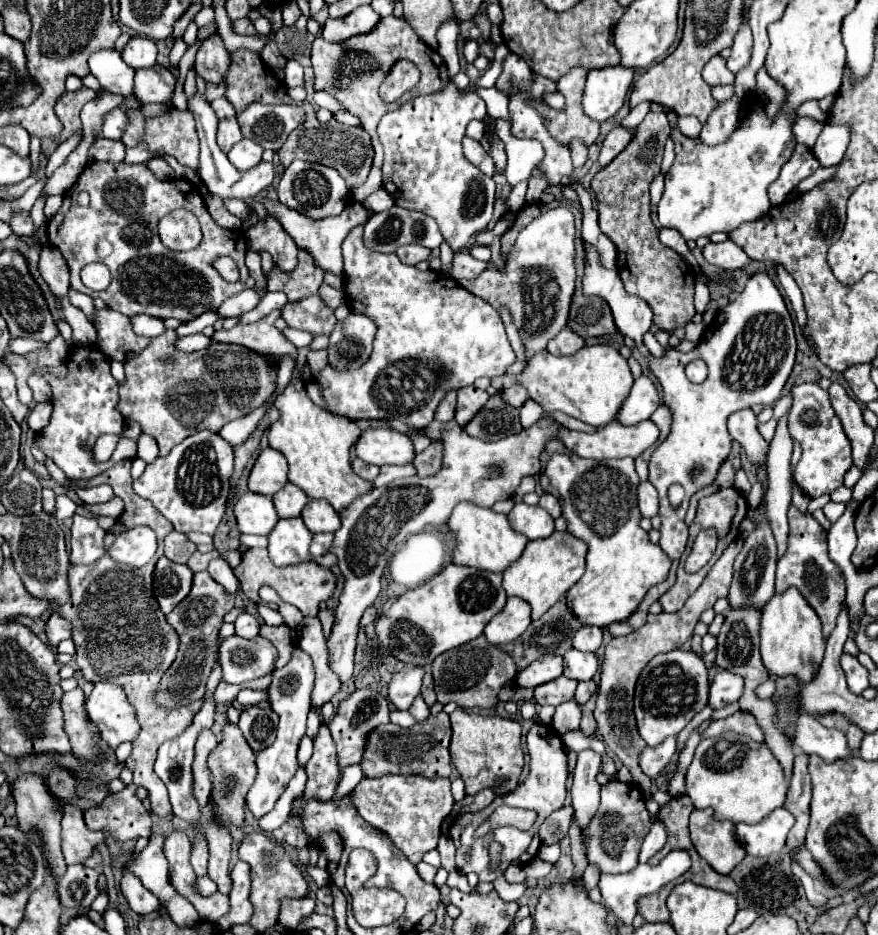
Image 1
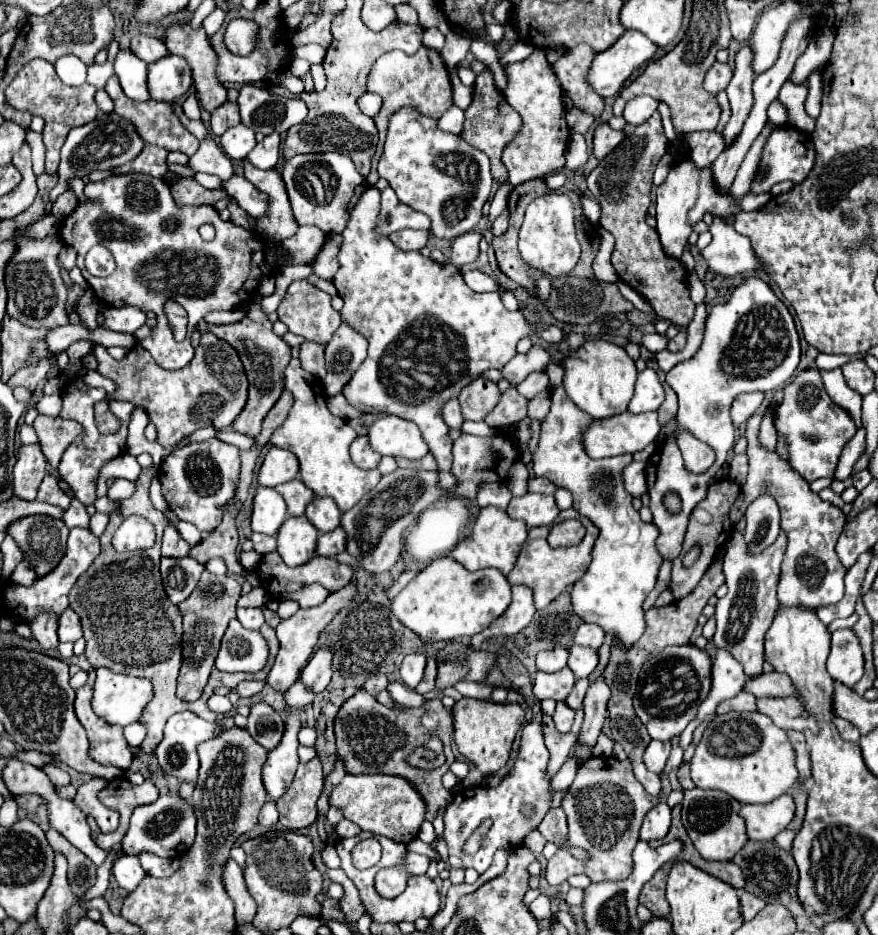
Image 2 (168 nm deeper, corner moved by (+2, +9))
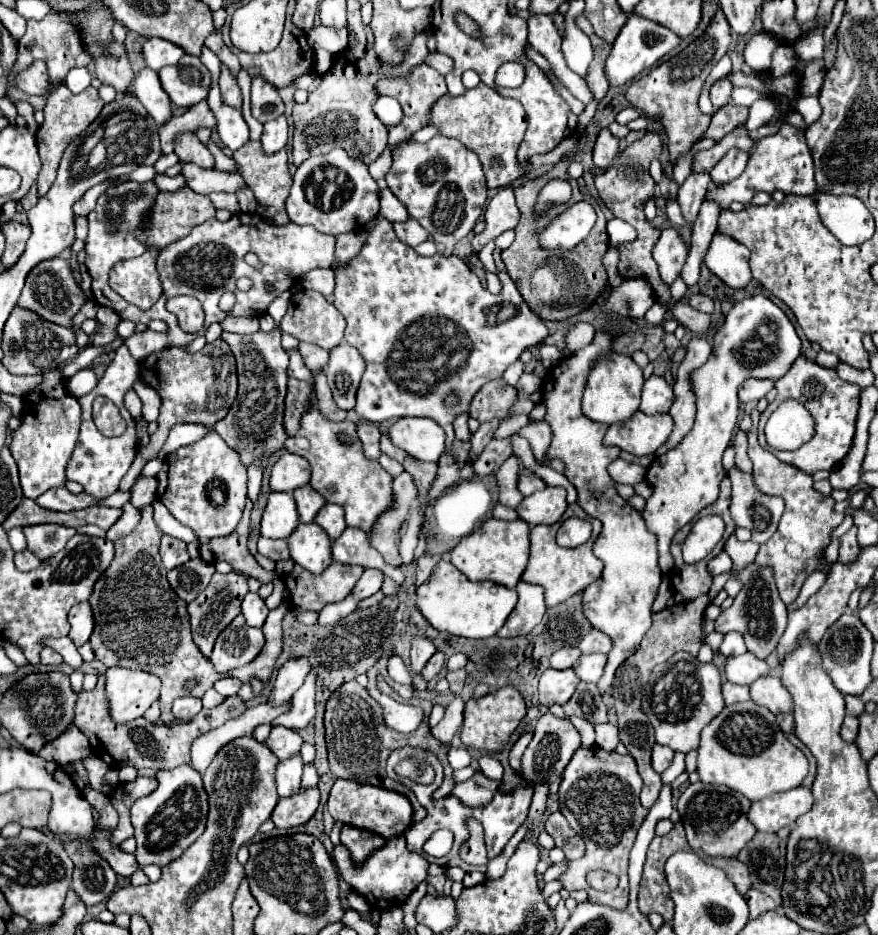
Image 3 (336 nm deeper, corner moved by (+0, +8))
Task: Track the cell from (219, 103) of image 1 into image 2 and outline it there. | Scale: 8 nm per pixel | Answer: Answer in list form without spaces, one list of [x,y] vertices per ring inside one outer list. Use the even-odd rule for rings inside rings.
[[[174,22],[166,28],[166,34],[164,34],[164,44],[168,46],[168,50],[172,54],[178,54],[178,56],[184,56],[188,60],[188,64],[192,66],[192,72],[194,72],[194,92],[196,92],[196,98],[200,100],[200,106],[206,110],[206,112],[214,112],[214,108],[218,108],[220,104],[226,102],[226,88],[220,84],[220,80],[216,78],[216,52],[210,44],[210,38],[206,36],[204,28],[192,28],[190,22]]]

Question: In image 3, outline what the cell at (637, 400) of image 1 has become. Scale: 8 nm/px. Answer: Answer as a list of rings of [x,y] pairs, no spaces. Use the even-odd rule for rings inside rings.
[[[652,375],[650,379],[644,381],[642,401],[640,401],[642,413],[646,413],[646,415],[668,413],[672,401],[674,401],[674,393],[672,393],[672,387],[664,381],[664,377]]]

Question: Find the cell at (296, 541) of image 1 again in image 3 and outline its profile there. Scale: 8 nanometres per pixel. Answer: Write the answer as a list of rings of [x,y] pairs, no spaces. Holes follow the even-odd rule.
[[[300,523],[294,529],[294,535],[290,535],[286,541],[290,549],[290,559],[310,573],[322,573],[322,569],[326,569],[332,563],[332,541],[326,535],[326,531],[316,523]]]

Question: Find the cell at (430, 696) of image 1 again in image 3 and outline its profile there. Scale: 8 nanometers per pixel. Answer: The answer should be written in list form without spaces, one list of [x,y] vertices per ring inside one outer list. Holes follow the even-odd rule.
[[[436,651],[434,655],[432,655],[432,659],[426,663],[426,667],[424,667],[424,671],[422,671],[422,677],[426,679],[426,681],[432,681],[438,673],[440,673],[440,669],[442,669],[442,665],[444,665],[444,653],[440,653],[440,651]]]

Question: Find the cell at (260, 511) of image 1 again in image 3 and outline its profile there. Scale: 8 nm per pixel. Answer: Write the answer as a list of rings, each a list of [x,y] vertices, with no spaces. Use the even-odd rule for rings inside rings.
[[[276,493],[268,495],[268,505],[262,515],[260,535],[272,539],[286,539],[298,525],[296,503],[290,493]]]

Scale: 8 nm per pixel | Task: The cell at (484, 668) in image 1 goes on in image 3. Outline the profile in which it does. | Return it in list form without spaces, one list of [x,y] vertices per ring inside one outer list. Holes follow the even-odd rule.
[[[464,669],[448,671],[448,673],[446,673],[446,679],[450,681],[450,689],[452,689],[452,693],[462,691],[462,687],[464,687],[464,679],[466,679],[466,671],[464,671]]]

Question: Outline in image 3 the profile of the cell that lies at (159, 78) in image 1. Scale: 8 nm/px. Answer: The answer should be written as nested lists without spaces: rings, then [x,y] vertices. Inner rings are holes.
[[[184,55],[180,63],[158,71],[162,89],[178,107],[192,107],[210,91],[210,71],[198,57]]]

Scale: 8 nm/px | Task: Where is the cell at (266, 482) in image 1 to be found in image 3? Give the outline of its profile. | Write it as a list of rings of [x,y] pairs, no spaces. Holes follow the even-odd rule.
[[[284,453],[274,465],[270,475],[270,489],[272,491],[294,491],[310,481],[310,465],[304,457]]]

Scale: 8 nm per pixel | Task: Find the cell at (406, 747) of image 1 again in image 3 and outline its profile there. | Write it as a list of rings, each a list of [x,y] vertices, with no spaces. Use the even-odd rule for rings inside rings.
[[[348,681],[344,683],[338,691],[334,691],[334,695],[328,699],[326,703],[326,717],[324,717],[324,725],[326,725],[326,747],[328,747],[328,761],[330,761],[330,771],[340,777],[340,779],[352,779],[352,781],[358,781],[358,783],[368,783],[368,785],[378,785],[378,787],[386,787],[386,789],[392,789],[392,791],[398,791],[402,795],[406,795],[414,807],[414,821],[422,821],[426,815],[424,815],[424,809],[422,805],[418,803],[416,795],[402,783],[394,781],[394,779],[388,779],[386,773],[384,773],[384,767],[386,767],[386,759],[388,755],[394,751],[394,749],[400,749],[404,745],[414,745],[414,747],[428,747],[432,751],[438,753],[442,765],[444,765],[444,783],[440,787],[440,797],[448,797],[452,787],[454,787],[454,781],[452,781],[452,767],[448,765],[448,749],[450,745],[446,743],[440,743],[432,731],[430,731],[430,725],[428,725],[428,715],[432,711],[432,701],[428,699],[418,699],[416,697],[416,705],[420,705],[424,709],[424,721],[422,725],[410,733],[410,735],[404,735],[404,733],[398,733],[394,729],[390,729],[384,721],[384,715],[382,715],[382,705],[378,701],[374,701],[366,689],[362,689],[356,681]]]

